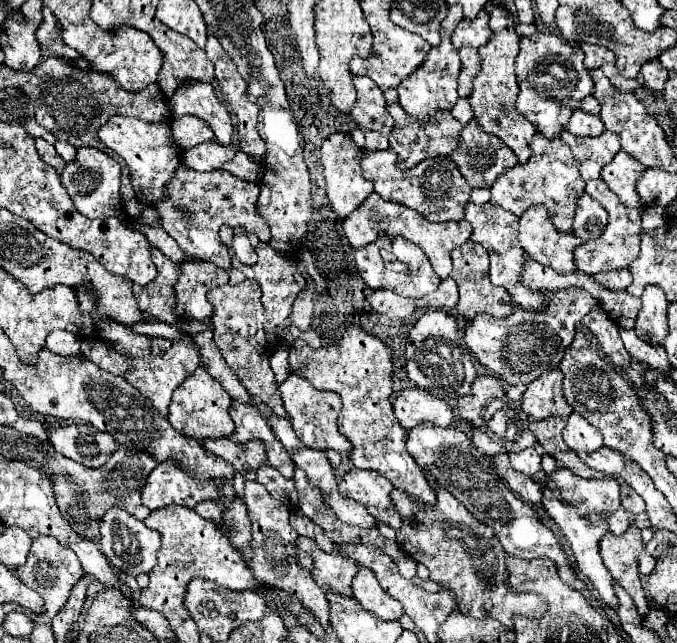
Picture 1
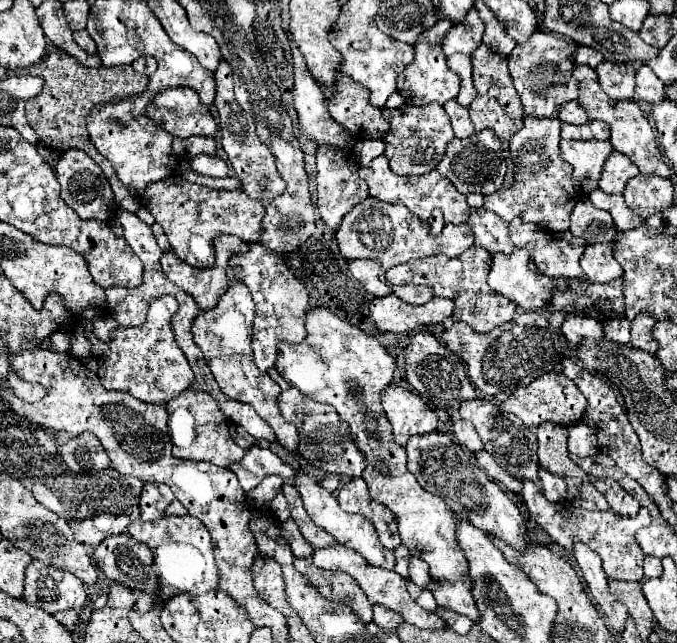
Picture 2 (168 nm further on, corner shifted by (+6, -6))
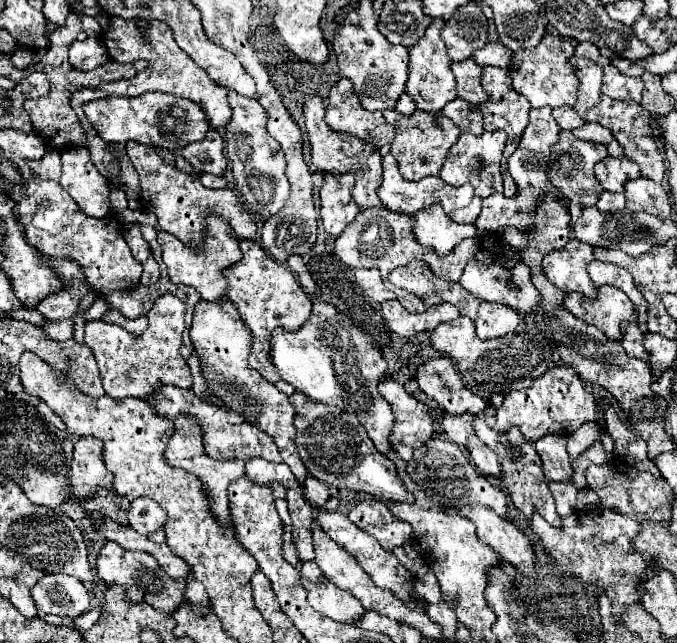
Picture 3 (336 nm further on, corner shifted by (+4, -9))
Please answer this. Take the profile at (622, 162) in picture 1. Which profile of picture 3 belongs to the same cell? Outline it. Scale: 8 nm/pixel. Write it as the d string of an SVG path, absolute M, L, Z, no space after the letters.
M604 158L596 164L596 178L608 192L624 192L624 182L638 178L640 168L628 158Z

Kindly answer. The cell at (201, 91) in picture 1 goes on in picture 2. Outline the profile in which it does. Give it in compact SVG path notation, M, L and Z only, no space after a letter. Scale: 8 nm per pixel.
M178 87L160 91L154 103L148 105L146 115L174 137L216 137L218 133L210 109L202 105L198 93L190 89Z

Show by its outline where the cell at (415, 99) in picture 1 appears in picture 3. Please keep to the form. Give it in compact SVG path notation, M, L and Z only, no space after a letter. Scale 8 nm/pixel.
M436 18L428 26L424 38L420 38L420 42L410 48L410 76L406 82L406 92L414 98L418 110L426 110L426 112L440 112L446 102L456 98L456 82L450 70L452 60L448 58L446 46L440 38L442 28L444 28L444 20Z

